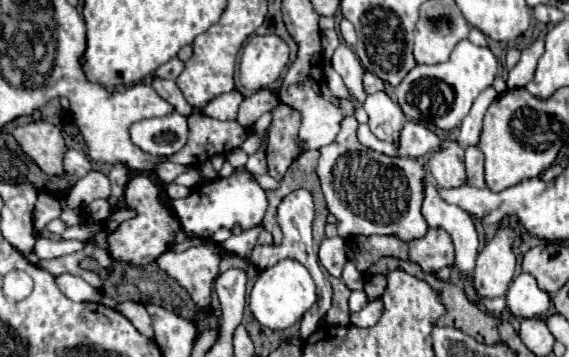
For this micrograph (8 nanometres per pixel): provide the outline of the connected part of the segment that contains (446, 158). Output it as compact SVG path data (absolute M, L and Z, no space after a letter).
M447 138L441 142L439 150L429 154L429 170L439 186L459 186L465 184L465 166L463 166L463 148L459 142Z

